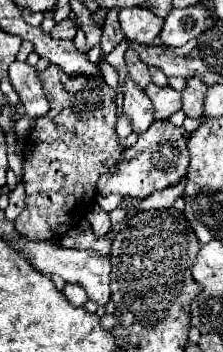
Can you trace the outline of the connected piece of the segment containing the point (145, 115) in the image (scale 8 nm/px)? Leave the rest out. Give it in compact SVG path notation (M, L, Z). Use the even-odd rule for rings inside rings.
M132 78L126 80L124 114L130 118L132 132L136 132L136 134L144 134L150 128L150 124L154 122L152 102L142 90L138 90L138 86L132 82Z

